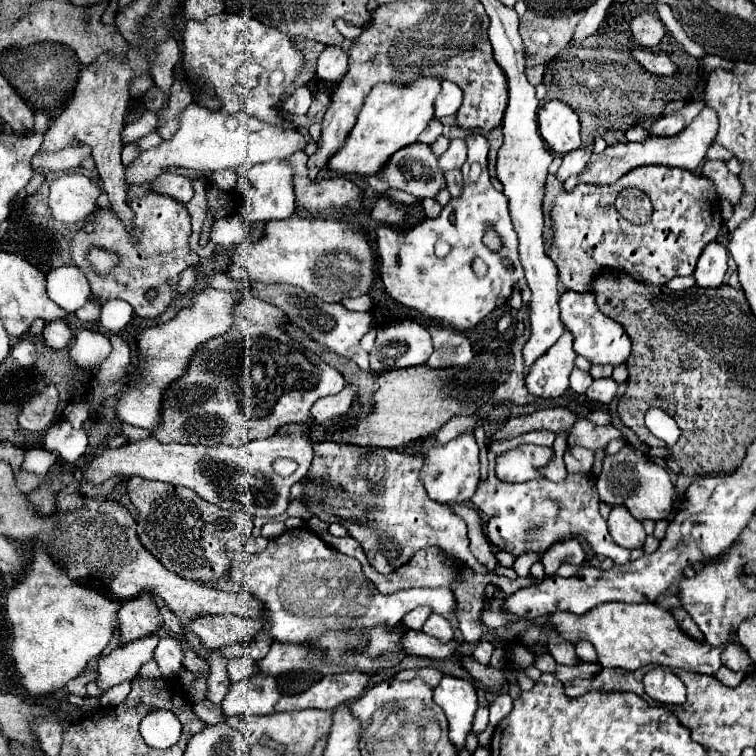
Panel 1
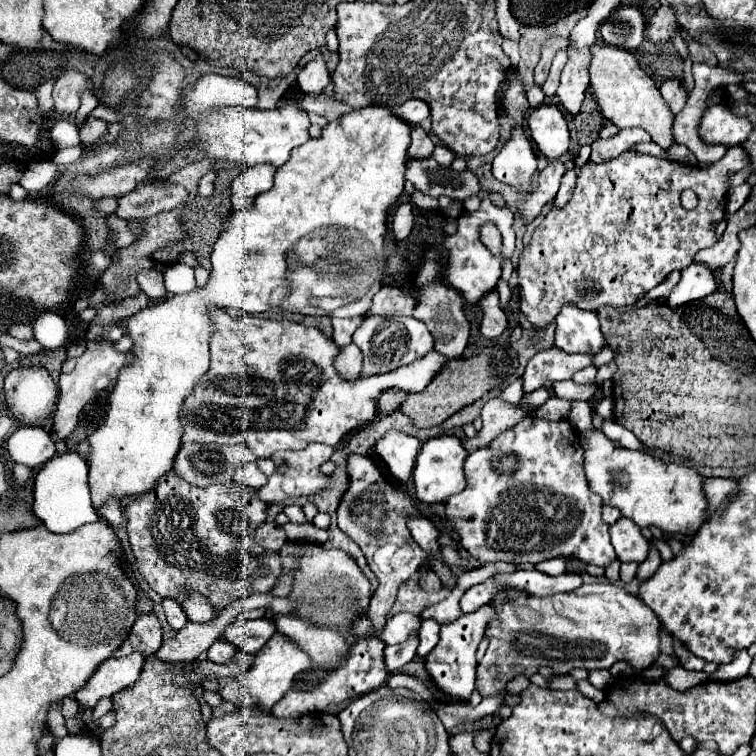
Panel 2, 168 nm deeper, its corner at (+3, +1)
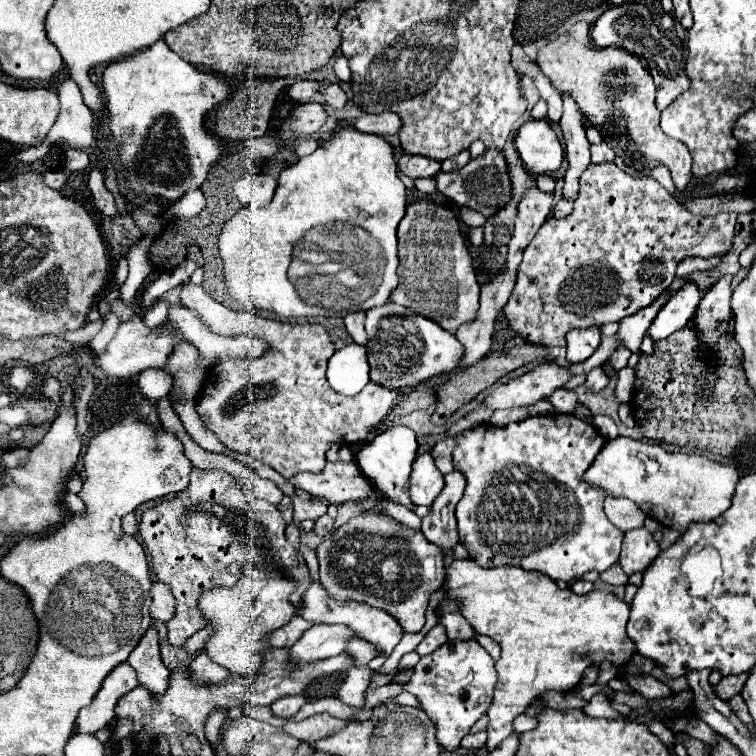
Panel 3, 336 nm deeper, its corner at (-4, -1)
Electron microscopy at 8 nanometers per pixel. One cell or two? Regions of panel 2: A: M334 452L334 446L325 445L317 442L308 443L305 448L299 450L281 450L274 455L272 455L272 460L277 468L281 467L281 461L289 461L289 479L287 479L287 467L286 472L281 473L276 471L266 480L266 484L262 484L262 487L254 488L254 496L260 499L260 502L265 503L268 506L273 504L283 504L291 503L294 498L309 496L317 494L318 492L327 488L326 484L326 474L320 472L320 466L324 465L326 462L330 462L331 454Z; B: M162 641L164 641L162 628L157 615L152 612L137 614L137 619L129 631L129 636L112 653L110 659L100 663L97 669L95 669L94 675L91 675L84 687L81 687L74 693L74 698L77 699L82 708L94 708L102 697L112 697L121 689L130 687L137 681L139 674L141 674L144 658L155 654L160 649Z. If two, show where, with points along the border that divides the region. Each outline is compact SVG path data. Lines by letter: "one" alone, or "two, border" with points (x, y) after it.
A: one
B: two, border (112, 656), (124, 656), (133, 650), (139, 650), (144, 657)

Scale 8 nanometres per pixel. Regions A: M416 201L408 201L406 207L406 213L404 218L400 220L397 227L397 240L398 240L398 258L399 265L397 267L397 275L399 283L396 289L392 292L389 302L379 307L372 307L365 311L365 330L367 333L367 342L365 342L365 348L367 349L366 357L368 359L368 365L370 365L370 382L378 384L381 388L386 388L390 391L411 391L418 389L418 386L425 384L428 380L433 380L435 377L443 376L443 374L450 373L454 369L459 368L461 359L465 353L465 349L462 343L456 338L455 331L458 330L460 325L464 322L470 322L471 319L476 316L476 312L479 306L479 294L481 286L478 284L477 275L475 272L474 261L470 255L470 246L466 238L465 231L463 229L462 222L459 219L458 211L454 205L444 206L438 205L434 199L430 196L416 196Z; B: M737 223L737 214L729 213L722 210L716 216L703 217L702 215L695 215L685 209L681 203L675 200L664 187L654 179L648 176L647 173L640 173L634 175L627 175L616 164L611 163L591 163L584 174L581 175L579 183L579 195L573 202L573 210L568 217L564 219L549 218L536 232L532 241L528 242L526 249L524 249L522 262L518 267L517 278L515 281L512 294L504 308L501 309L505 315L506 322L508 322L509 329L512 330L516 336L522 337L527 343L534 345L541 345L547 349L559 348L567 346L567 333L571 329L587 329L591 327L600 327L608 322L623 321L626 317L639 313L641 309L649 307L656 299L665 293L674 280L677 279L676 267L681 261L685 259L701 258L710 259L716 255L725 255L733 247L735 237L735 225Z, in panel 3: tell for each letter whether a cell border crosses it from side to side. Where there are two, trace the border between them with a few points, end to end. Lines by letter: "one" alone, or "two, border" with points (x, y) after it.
A: two, border (389, 302), (396, 302), (409, 310), (431, 318), (454, 333)
B: one

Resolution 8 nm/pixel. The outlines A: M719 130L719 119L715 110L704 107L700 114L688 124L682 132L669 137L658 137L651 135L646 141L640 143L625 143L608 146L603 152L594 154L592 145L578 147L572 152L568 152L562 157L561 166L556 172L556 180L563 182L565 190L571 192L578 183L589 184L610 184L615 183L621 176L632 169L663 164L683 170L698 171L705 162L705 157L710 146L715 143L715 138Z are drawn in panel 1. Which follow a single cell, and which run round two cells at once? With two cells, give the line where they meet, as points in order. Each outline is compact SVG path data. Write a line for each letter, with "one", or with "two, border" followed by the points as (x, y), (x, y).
A: two, border (593, 153), (583, 169), (578, 174), (569, 176), (563, 183)

